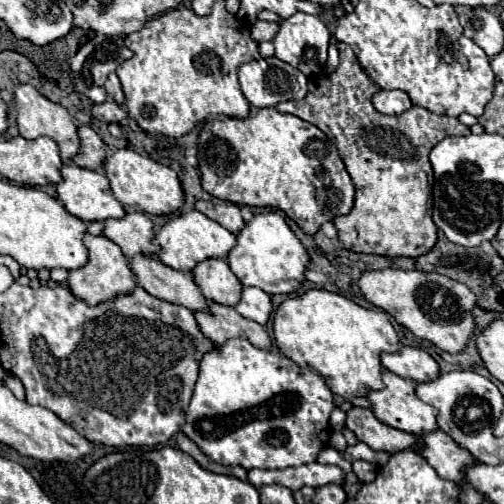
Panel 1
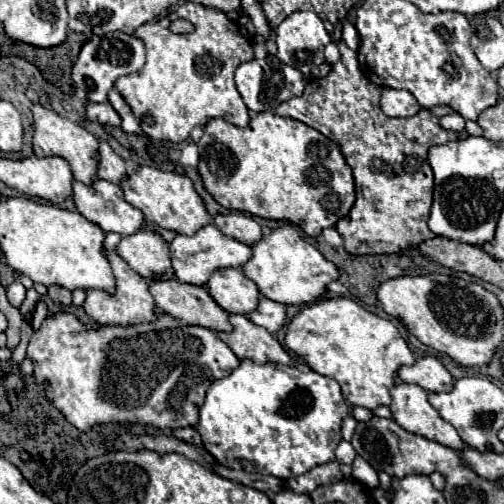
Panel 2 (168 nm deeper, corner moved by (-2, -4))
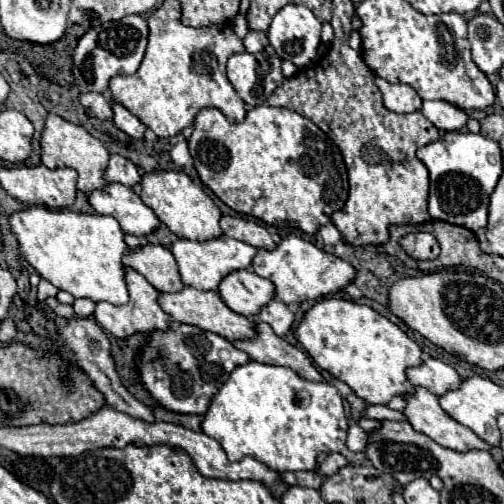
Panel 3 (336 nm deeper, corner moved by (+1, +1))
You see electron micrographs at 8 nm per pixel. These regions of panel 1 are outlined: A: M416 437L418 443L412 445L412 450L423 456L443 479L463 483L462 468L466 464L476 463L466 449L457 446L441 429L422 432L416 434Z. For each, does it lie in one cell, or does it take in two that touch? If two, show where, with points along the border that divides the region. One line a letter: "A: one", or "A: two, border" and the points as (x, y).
A: one

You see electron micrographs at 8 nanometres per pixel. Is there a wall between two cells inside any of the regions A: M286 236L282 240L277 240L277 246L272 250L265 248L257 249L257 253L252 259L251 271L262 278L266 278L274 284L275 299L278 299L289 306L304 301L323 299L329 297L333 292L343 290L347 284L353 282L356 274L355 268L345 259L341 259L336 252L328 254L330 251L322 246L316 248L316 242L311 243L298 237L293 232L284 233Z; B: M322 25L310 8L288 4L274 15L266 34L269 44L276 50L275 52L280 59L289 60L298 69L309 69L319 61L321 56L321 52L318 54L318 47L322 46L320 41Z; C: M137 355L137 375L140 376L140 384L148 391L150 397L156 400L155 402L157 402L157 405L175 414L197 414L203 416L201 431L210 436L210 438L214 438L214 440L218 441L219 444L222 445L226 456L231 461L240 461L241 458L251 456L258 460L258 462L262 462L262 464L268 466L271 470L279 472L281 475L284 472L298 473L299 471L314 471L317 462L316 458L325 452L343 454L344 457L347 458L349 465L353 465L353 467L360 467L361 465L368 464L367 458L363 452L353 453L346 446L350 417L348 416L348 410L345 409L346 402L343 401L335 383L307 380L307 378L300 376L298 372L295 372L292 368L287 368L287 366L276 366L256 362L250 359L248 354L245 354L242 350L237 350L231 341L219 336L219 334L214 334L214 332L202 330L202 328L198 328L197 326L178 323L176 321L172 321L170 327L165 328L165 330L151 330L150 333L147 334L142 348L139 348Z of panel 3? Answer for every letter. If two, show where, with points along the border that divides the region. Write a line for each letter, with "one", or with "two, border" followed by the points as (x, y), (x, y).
A: one
B: one
C: two, border (250, 360), (239, 365), (217, 388), (211, 396), (207, 410), (202, 415)

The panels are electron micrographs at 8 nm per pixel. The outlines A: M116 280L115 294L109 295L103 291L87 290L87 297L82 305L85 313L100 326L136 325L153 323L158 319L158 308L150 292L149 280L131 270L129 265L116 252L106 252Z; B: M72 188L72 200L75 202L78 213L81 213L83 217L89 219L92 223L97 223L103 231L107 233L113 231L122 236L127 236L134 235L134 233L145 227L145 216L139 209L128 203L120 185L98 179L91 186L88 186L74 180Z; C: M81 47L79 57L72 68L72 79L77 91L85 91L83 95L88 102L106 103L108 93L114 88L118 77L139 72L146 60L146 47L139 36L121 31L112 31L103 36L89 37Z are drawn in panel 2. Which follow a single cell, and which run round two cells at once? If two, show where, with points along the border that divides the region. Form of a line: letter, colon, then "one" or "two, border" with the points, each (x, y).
A: one
B: one
C: one

